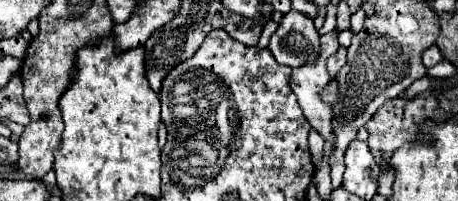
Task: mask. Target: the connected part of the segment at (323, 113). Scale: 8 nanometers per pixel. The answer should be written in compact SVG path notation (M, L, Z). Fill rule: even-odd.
M335 30L323 34L321 36L323 52L321 52L319 60L313 66L293 70L293 74L291 74L291 90L297 96L305 118L309 120L313 130L317 130L321 134L325 144L329 144L331 148L335 146L333 110L331 110L331 104L325 104L321 100L321 92L325 90L325 86L331 80L331 76L325 70L325 62L329 56L333 56L339 50L337 36L339 36L339 32L335 32Z

